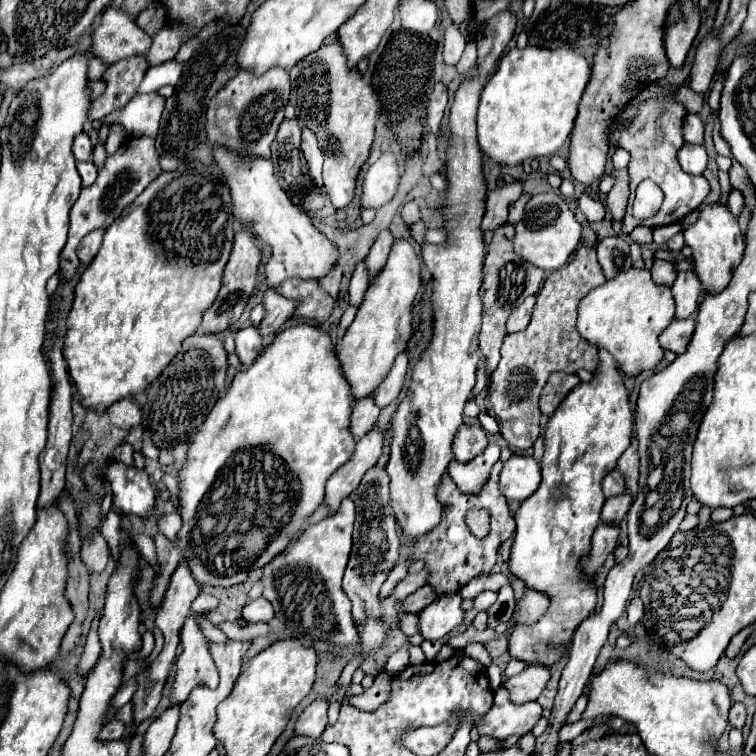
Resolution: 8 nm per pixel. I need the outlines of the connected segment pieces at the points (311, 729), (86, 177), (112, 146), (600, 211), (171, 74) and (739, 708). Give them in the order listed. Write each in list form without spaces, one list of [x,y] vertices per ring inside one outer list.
[[[316,699],[312,701],[298,717],[296,725],[294,725],[294,733],[292,737],[296,735],[304,735],[304,737],[320,737],[326,729],[326,709],[328,709],[328,703],[324,699]]]
[[[88,161],[88,163],[78,163],[78,173],[80,173],[80,177],[82,177],[82,185],[84,185],[84,187],[92,185],[92,183],[96,181],[96,175],[98,175],[98,171],[96,171],[96,167],[94,167],[92,161]]]
[[[112,123],[112,127],[110,127],[110,135],[108,135],[108,141],[106,141],[106,155],[108,155],[108,157],[116,153],[116,149],[122,145],[124,137],[126,137],[124,127],[118,125],[118,123]]]
[[[584,193],[580,199],[578,199],[578,207],[582,211],[582,215],[594,223],[594,221],[602,221],[604,219],[604,211],[606,207],[598,201],[598,199],[592,199],[588,193]]]
[[[170,59],[170,61],[164,61],[160,65],[152,65],[146,75],[144,75],[144,81],[140,83],[140,89],[138,93],[152,93],[152,91],[158,91],[160,87],[164,85],[174,85],[178,79],[180,79],[180,73],[182,73],[182,63],[178,63],[176,59]]]
[[[734,703],[730,707],[730,725],[736,729],[742,729],[746,721],[746,707],[742,703]]]

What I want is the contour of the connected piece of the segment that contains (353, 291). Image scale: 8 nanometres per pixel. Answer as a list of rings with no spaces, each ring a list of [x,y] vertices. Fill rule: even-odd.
[[[360,261],[354,269],[354,275],[352,275],[352,281],[350,281],[350,305],[358,307],[362,297],[364,297],[364,289],[368,289],[368,267],[364,261]]]

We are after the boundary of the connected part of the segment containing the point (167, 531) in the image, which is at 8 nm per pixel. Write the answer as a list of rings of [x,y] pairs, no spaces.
[[[170,513],[170,515],[164,515],[158,519],[158,527],[160,531],[170,539],[170,541],[176,541],[178,537],[178,531],[182,527],[182,517],[178,513]]]

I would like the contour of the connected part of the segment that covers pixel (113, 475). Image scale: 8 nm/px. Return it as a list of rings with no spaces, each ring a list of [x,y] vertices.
[[[112,463],[104,469],[104,477],[112,485],[114,505],[126,515],[148,519],[156,511],[156,489],[144,469]]]

